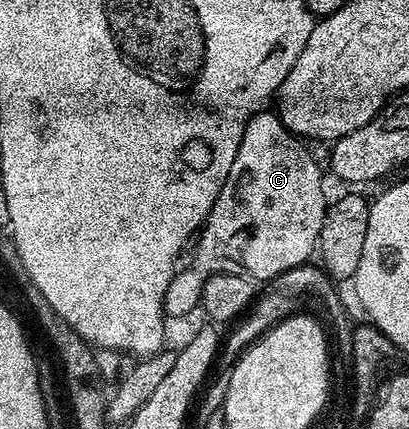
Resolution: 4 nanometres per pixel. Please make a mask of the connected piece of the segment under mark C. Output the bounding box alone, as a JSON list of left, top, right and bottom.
[164,112,330,318]

